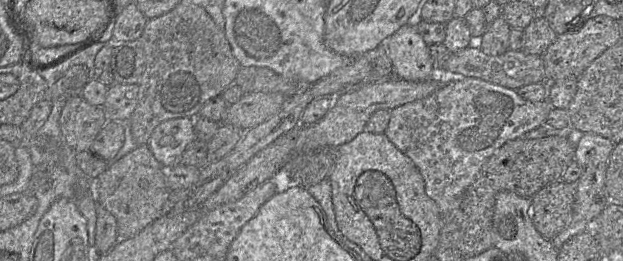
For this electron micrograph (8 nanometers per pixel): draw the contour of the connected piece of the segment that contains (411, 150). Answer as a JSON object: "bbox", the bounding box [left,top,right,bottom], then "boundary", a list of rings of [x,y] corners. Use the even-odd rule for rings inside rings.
{"bbox":[384,77,551,226],"boundary":[[[459,77],[455,80],[448,82],[438,89],[433,94],[410,103],[406,103],[399,107],[392,109],[390,115],[389,124],[384,132],[388,139],[406,156],[408,156],[419,169],[423,180],[425,182],[426,194],[435,201],[441,214],[441,226],[443,222],[443,216],[448,215],[453,209],[457,208],[462,200],[462,196],[466,189],[474,182],[483,164],[493,155],[493,153],[499,149],[503,144],[509,140],[513,140],[522,137],[530,130],[537,128],[545,123],[546,118],[550,110],[551,105],[547,99],[540,102],[531,102],[522,98],[516,90],[504,87],[499,84],[488,82],[474,77]]]}

